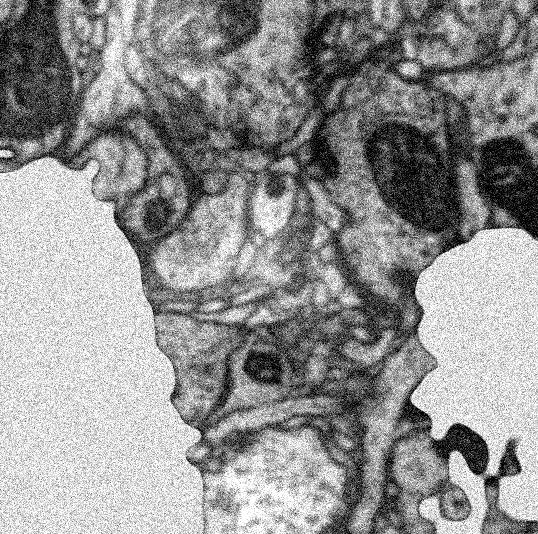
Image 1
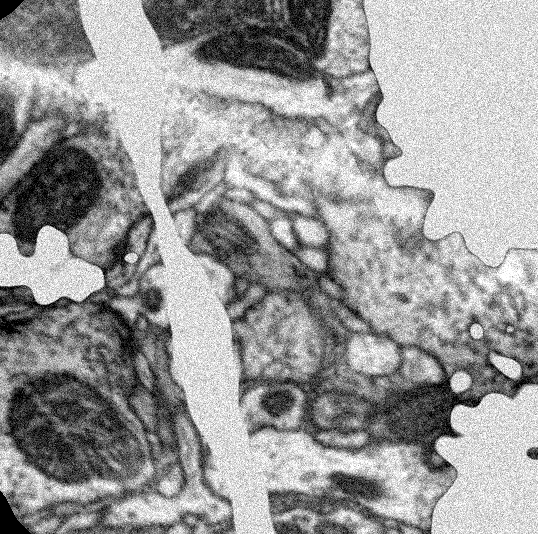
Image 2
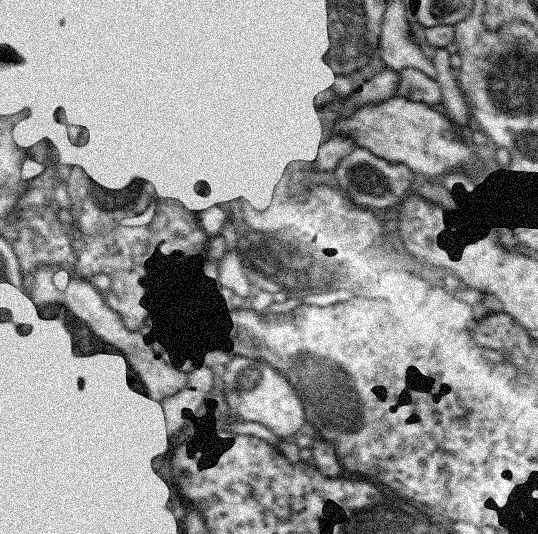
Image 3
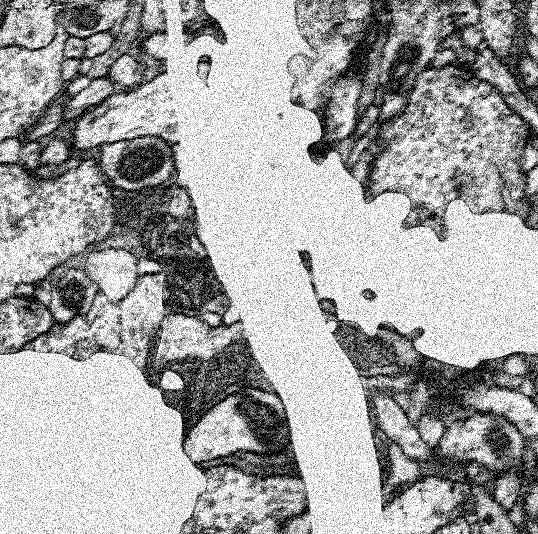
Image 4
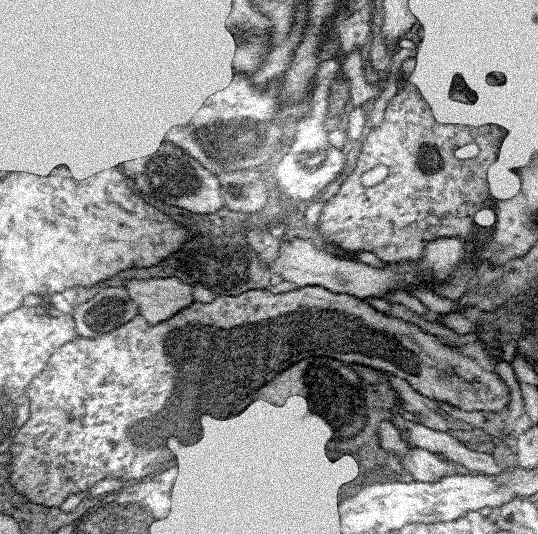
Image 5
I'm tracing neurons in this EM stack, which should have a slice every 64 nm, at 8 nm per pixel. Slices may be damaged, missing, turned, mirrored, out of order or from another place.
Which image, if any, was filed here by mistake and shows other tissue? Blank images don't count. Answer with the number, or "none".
none

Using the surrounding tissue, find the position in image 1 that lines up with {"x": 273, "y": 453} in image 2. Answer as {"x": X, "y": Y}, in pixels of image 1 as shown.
{"x": 121, "y": 171}

